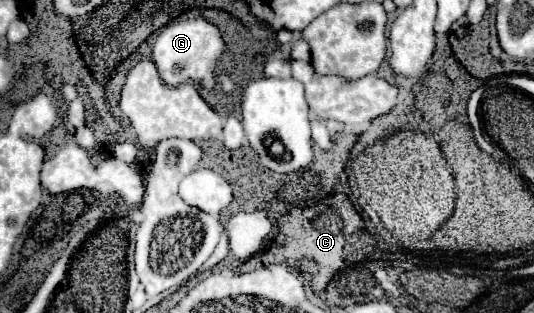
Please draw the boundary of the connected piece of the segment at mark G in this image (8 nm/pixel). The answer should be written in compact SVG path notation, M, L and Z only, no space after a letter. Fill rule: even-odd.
M202 17L188 20L172 20L158 32L158 38L152 48L152 60L158 68L160 78L166 86L180 86L186 82L200 84L204 88L214 88L214 70L218 66L218 60L224 52L224 38L216 24L204 20Z

